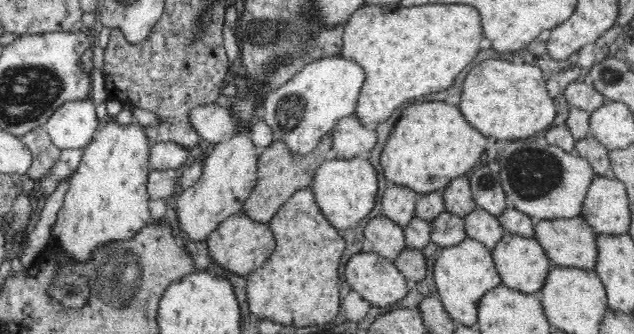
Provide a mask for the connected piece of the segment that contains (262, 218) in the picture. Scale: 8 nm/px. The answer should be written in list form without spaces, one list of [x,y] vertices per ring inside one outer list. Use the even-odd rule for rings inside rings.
[[[329,134],[321,139],[317,148],[305,156],[291,154],[291,150],[285,144],[273,142],[258,156],[256,184],[249,197],[243,202],[242,211],[251,220],[259,224],[267,224],[296,191],[311,187],[315,170],[331,156],[332,149],[333,138]]]

